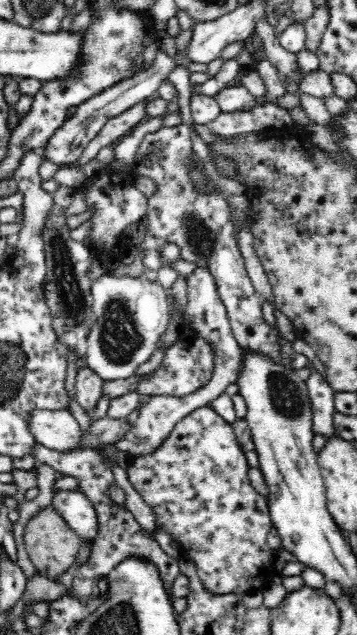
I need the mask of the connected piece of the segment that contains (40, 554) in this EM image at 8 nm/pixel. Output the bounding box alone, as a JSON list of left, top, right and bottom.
[24,506,80,577]

